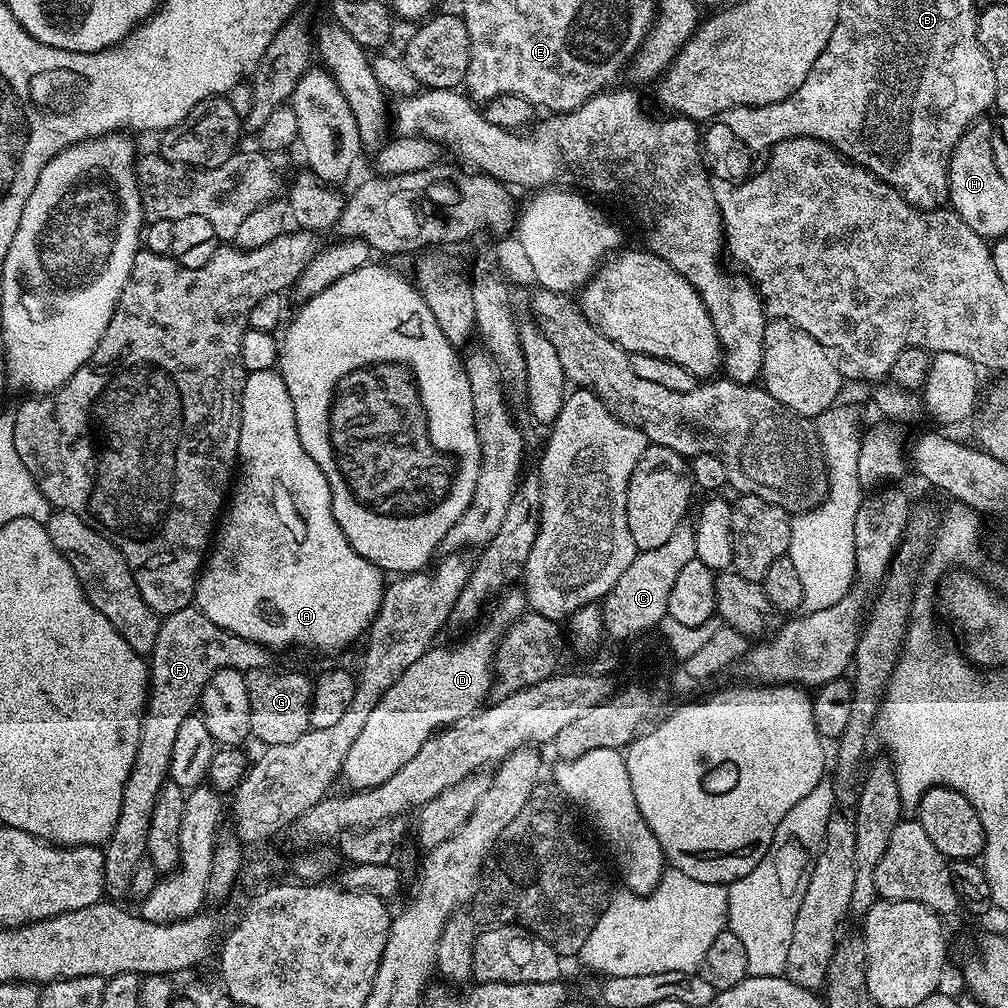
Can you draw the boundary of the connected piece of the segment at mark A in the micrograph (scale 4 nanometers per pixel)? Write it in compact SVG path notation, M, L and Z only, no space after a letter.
M276 368L247 373L242 381L238 450L240 451L238 475L235 477L234 487L230 492L230 503L227 505L226 515L215 533L214 543L207 553L196 581L195 607L199 608L202 614L206 614L206 618L210 618L210 622L214 622L214 626L222 626L222 630L230 630L242 638L250 638L250 642L258 642L269 650L288 648L291 644L301 644L302 647L313 648L316 652L336 652L339 648L354 643L359 636L361 639L367 633L368 627L372 625L377 610L380 609L380 600L384 596L386 580L380 569L374 567L366 558L362 558L362 554L358 554L354 550L354 546L350 546L346 534L342 534L342 526L338 526L332 513L332 499L330 498L330 486L326 482L326 474L322 474L322 470L318 470L314 458L310 458L310 454L306 454L306 450L298 438L294 402L290 402L290 390L286 390L286 382L280 377Z

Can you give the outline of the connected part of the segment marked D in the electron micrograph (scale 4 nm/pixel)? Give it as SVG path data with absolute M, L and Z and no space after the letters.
M513 586L500 593L492 612L492 624L480 629L467 642L450 648L433 646L414 662L382 694L378 706L370 710L366 726L354 738L354 746L344 759L342 780L352 790L382 786L422 750L422 746L437 732L473 715L489 699L493 681L493 661L502 630L515 623L528 608L523 587Z

